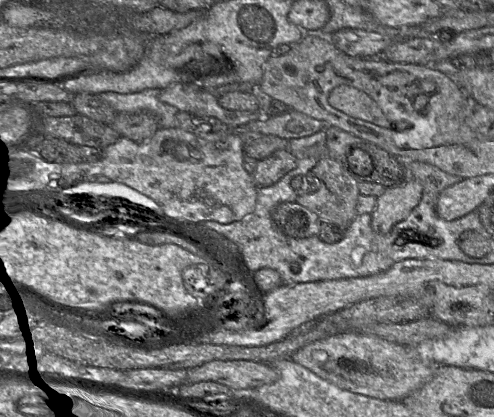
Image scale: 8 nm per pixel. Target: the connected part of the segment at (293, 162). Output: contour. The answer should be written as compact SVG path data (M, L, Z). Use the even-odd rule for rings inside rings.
M288 149L275 151L265 159L258 160L251 174L257 187L266 187L279 181L297 166L297 157Z

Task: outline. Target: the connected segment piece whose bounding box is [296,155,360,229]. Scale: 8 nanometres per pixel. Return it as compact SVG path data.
M327 155L317 161L311 173L320 179L320 188L314 193L299 195L296 202L317 214L321 221L327 221L341 229L346 229L357 216L356 206L360 195L358 182L339 162Z

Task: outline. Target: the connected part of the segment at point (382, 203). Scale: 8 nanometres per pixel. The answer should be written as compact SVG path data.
M409 179L401 187L386 188L385 192L377 197L377 205L371 214L371 226L374 232L386 234L394 225L406 219L411 211L419 204L423 186L416 179Z

